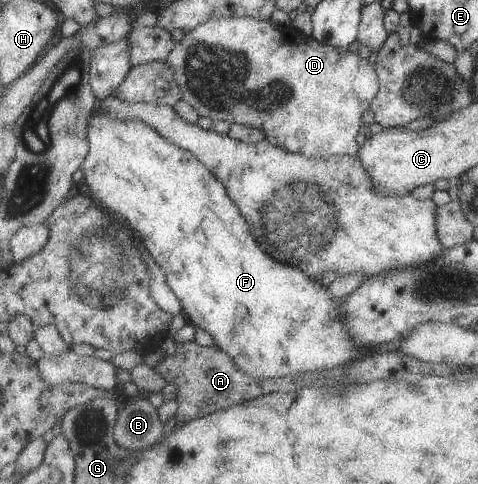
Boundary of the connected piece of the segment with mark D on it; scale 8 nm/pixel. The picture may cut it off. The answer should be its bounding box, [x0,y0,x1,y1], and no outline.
[166,17,381,158]

